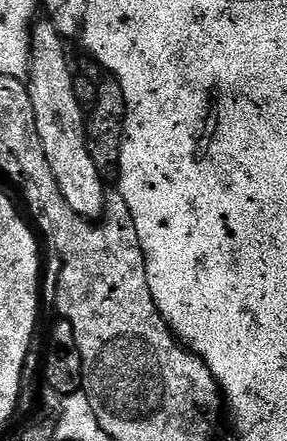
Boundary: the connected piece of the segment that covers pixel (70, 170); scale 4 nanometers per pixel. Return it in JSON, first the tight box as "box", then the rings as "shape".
{"box":[27,20,106,219],"shape":[[[49,20],[34,24],[29,38],[29,75],[27,84],[31,95],[31,107],[35,107],[35,127],[39,131],[39,143],[43,143],[43,155],[51,163],[51,175],[67,199],[67,207],[81,217],[97,219],[105,212],[106,178],[95,167],[89,150],[87,113],[81,110],[77,89],[73,86],[73,69],[65,54],[66,38],[55,31]]]}

